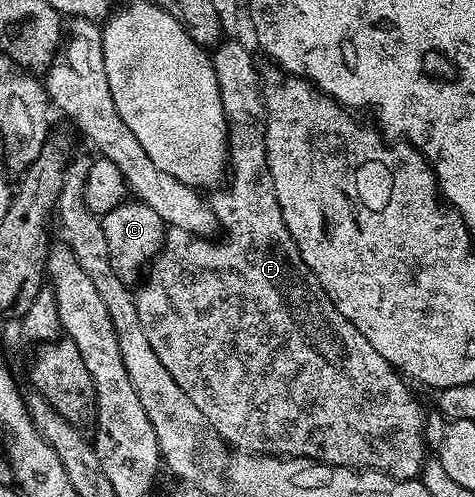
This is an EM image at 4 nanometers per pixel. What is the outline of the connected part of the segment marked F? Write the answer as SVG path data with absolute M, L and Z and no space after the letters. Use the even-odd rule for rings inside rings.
M225 43L217 52L215 50L212 52L211 58L219 81L219 93L223 97L223 109L229 126L229 165L227 168L228 179L230 178L229 187L222 186L214 190L213 199L211 197L211 206L220 230L222 232L225 230L225 240L222 243L212 243L215 242L212 238L192 235L191 232L184 232L183 229L177 227L170 226L166 230L165 241L160 251L148 264L149 280L145 284L142 282L135 291L139 321L143 324L143 333L147 333L147 342L151 344L151 349L155 349L159 361L163 361L167 373L175 377L175 385L179 385L179 389L183 389L183 393L191 397L191 405L195 405L195 409L203 413L206 421L230 448L237 447L233 449L241 453L316 459L319 463L329 463L333 467L372 469L381 471L392 479L417 479L421 468L427 462L426 412L421 411L420 403L409 392L410 384L386 359L379 357L379 353L375 353L375 348L371 346L371 341L367 341L367 337L363 337L363 333L359 333L359 329L355 329L355 325L351 325L347 317L343 317L343 313L335 309L323 285L319 285L315 273L311 273L307 261L303 261L283 221L283 213L275 197L275 181L271 181L271 173L267 165L263 79L257 76L257 71L253 68L253 59L249 56L248 49L241 43Z

